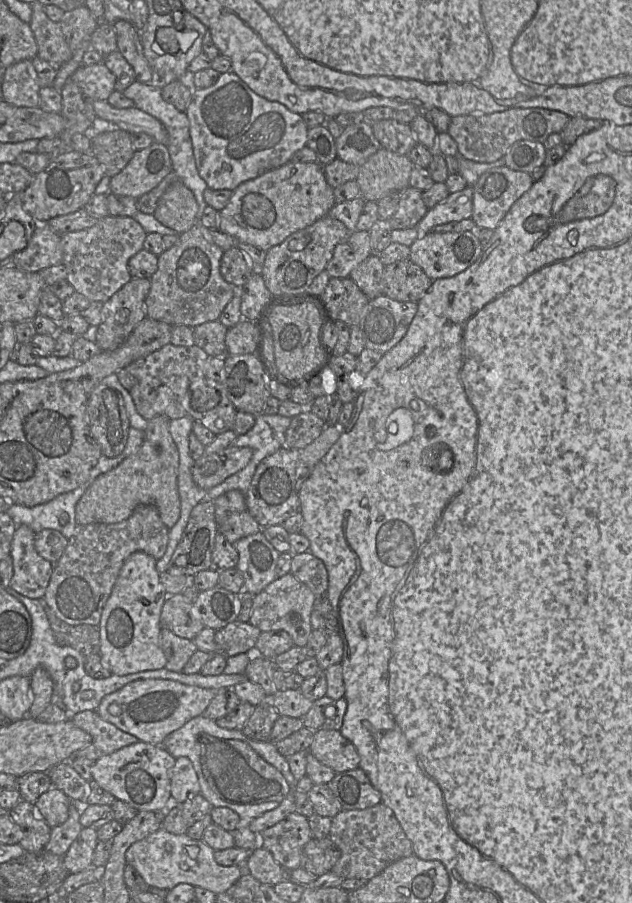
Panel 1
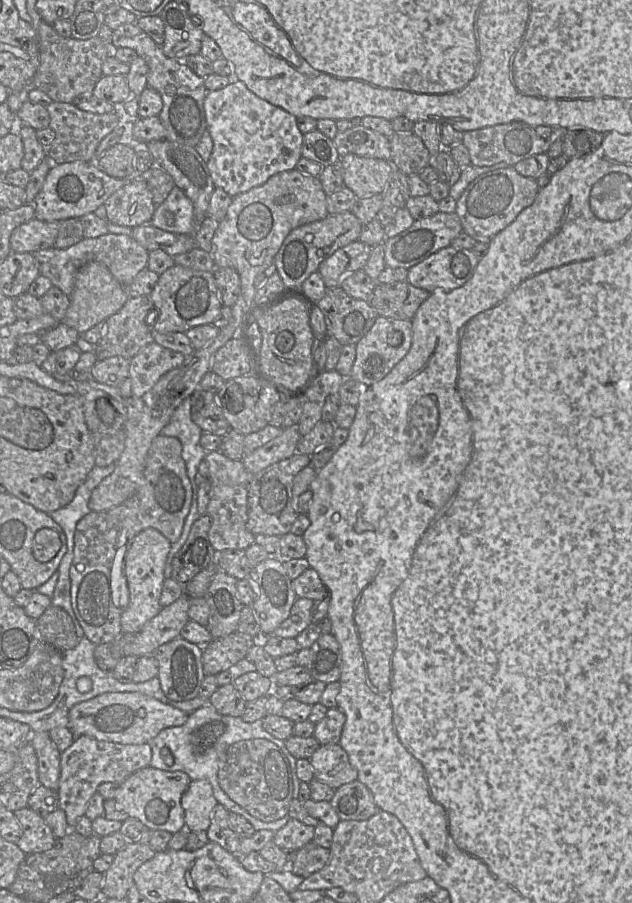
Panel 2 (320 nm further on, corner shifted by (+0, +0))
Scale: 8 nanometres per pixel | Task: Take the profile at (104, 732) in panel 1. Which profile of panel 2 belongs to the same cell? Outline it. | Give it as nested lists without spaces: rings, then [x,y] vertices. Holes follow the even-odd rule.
[[[76,736],[72,745],[61,752],[57,788],[59,808],[66,814],[69,829],[73,829],[77,821],[85,815],[87,804],[99,785],[105,782],[121,784],[134,772],[150,766],[151,758],[149,743],[120,744],[88,736]]]

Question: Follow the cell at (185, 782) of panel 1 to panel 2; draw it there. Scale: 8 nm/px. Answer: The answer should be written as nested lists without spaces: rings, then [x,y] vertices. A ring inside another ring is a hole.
[[[192,780],[181,798],[188,832],[207,831],[217,804],[208,780]]]

